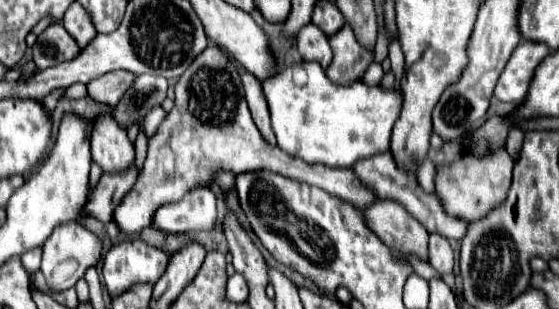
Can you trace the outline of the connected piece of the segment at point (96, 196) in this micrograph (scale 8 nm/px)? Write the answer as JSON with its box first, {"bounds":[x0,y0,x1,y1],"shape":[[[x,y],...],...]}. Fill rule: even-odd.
{"bounds":[83,166,137,224],"shape":[[[135,166],[127,174],[103,174],[97,186],[89,194],[89,202],[83,208],[83,216],[91,216],[103,224],[113,218],[113,210],[121,204],[123,196],[133,188],[137,180]]]}

